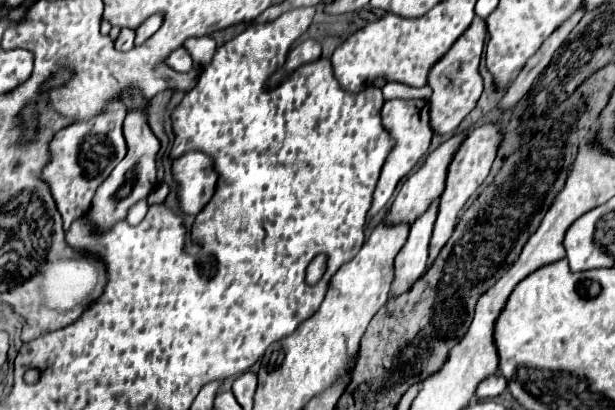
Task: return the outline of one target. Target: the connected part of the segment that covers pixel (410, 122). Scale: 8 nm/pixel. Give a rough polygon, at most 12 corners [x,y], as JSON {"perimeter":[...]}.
{"perimeter":[[387,100],[380,112],[395,146],[367,222],[389,202],[431,144],[429,104]]}

